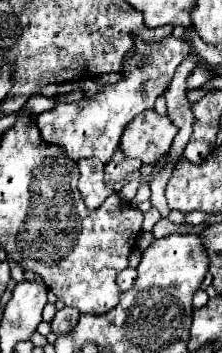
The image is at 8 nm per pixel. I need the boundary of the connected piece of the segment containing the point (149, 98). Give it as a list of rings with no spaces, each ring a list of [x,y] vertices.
[[[167,36],[157,44],[135,40],[135,50],[127,54],[127,62],[123,66],[125,78],[121,82],[107,86],[93,98],[71,104],[61,102],[53,110],[37,114],[35,124],[41,132],[41,140],[45,144],[59,146],[73,162],[79,162],[81,158],[97,158],[101,162],[107,162],[119,148],[119,138],[127,122],[131,122],[131,118],[135,118],[143,110],[153,108],[157,96],[161,96],[169,86],[175,68],[187,58],[189,52],[191,46],[175,36]]]

